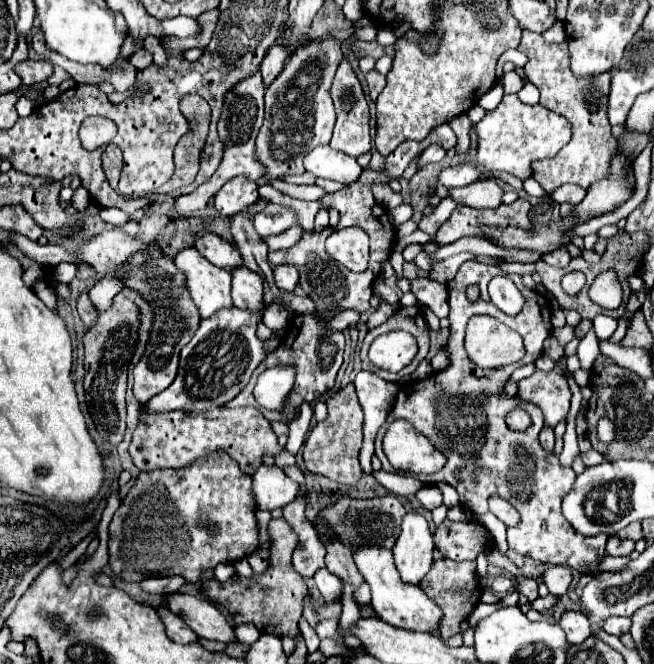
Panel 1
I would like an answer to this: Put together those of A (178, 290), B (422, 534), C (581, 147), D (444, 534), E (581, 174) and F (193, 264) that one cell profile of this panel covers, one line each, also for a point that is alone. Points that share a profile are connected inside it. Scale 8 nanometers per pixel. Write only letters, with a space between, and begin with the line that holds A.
A
B
C E
D
F

